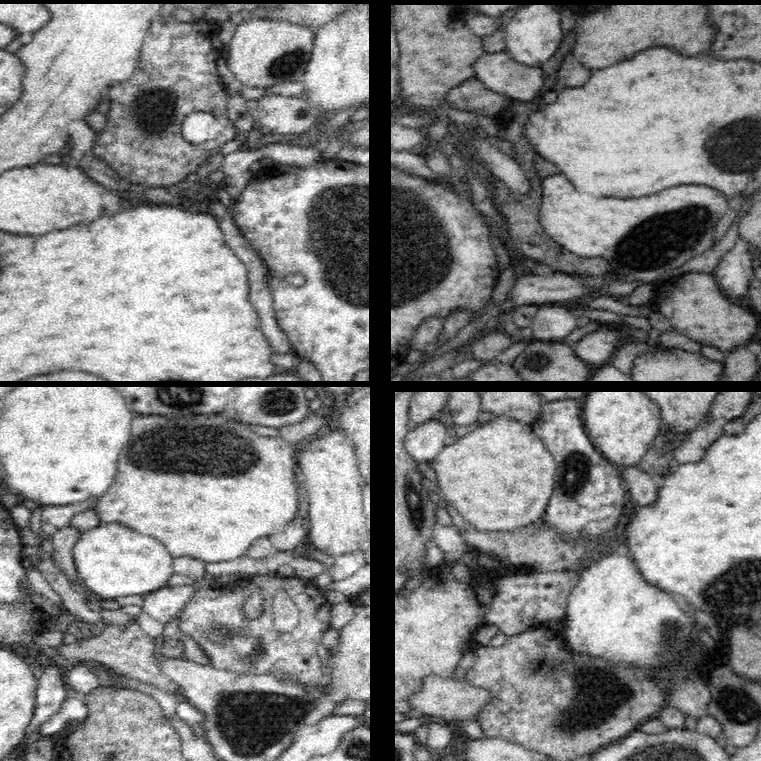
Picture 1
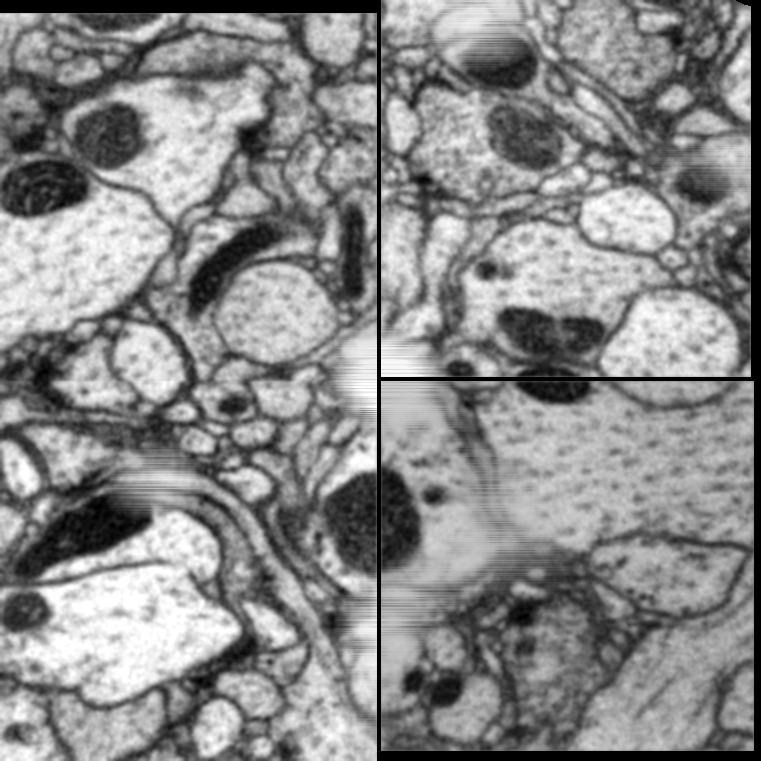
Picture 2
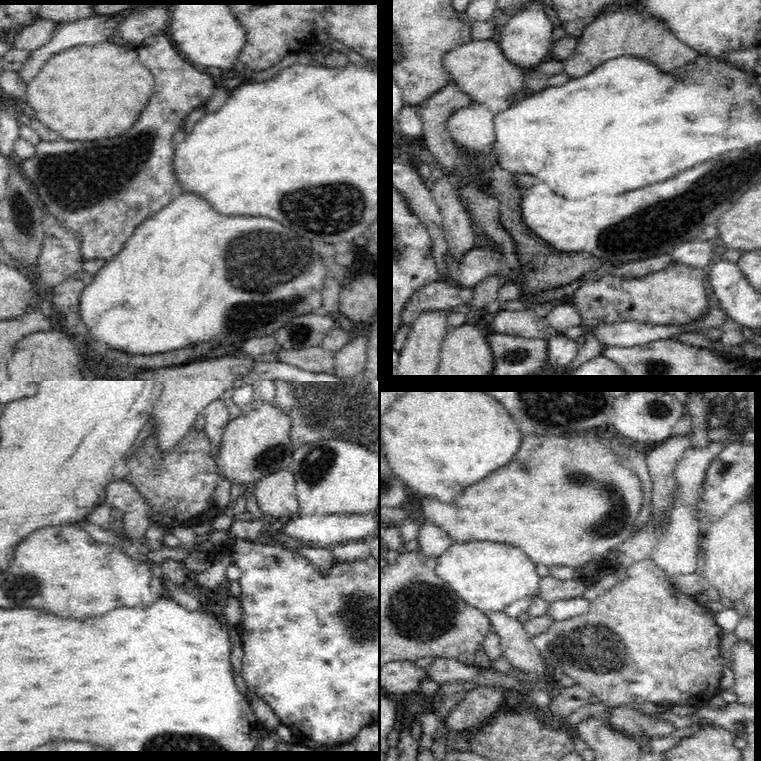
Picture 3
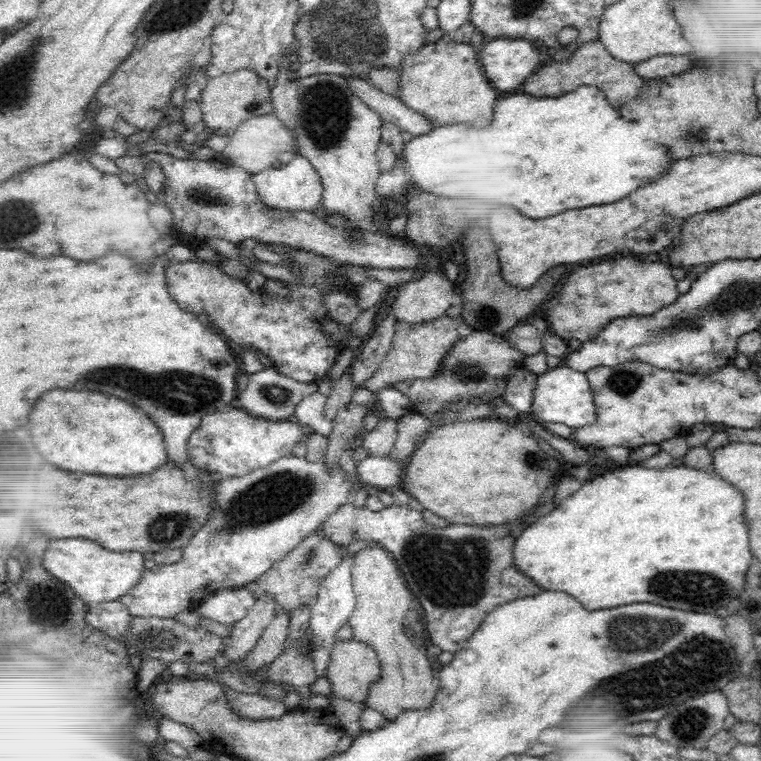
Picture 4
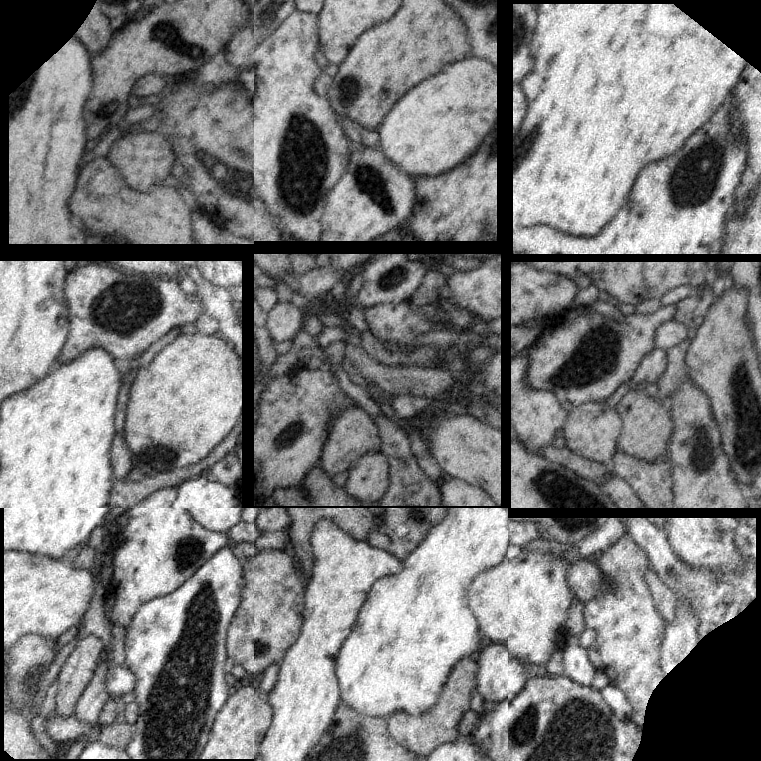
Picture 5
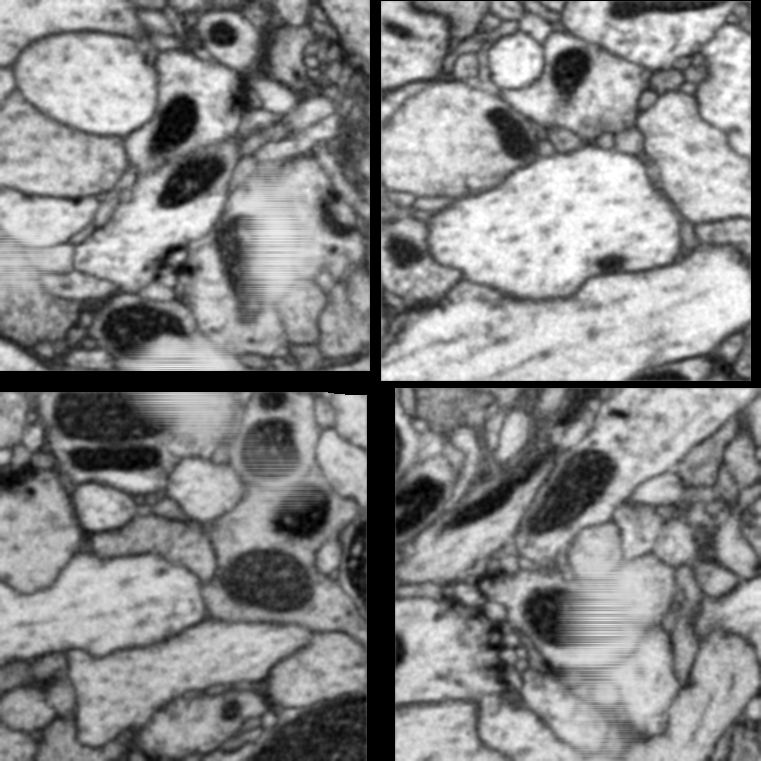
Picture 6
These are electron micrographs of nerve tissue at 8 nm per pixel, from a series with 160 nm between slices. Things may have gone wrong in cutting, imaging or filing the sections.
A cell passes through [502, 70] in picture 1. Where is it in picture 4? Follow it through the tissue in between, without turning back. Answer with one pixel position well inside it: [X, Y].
[443, 82]

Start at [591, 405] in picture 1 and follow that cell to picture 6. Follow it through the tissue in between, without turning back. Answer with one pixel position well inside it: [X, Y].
[516, 60]

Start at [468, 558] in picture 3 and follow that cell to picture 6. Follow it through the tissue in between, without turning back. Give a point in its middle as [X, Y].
[37, 223]

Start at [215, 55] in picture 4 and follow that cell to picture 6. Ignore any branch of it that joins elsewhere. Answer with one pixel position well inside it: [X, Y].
[640, 527]

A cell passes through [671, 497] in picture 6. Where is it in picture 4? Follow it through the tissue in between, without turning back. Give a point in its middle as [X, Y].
[390, 109]

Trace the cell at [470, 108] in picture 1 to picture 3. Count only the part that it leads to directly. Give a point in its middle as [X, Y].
[435, 112]

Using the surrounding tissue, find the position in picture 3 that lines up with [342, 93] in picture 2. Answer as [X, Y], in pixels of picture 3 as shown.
[36, 313]

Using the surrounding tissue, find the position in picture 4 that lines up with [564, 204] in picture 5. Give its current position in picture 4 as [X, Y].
[102, 311]

